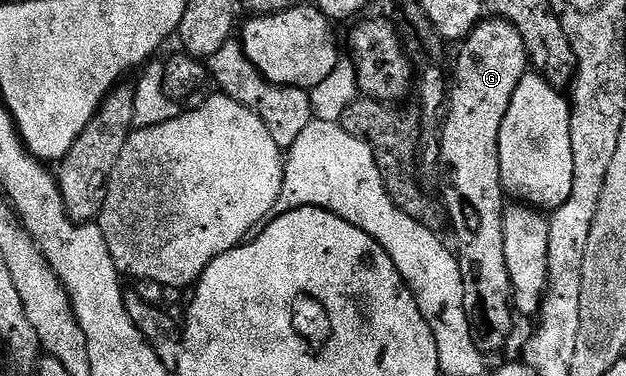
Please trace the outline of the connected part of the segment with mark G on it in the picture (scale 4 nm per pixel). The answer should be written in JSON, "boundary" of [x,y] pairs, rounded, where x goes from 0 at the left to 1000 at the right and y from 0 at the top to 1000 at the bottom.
{"boundary":[[[794,45],[772,48],[770,59],[743,104],[736,106],[733,125],[738,128],[732,136],[732,181],[725,189],[725,210],[722,199],[722,229],[717,234],[716,271],[709,287],[712,330],[706,338],[706,370],[703,367],[703,423],[708,436],[712,431],[719,441],[719,476],[725,484],[719,497],[719,572],[725,580],[725,625],[732,633],[728,676],[735,705],[735,726],[738,729],[738,755],[741,758],[741,822],[751,856],[751,883],[757,899],[757,915],[772,939],[784,939],[783,934],[799,931],[813,907],[815,888],[821,880],[821,848],[824,851],[824,830],[818,814],[812,699],[805,694],[805,588],[802,585],[802,564],[808,559],[812,540],[805,527],[802,473],[799,471],[799,332],[805,322],[805,301],[812,301],[812,279],[818,279],[818,247],[824,247],[824,226],[831,226],[834,207],[843,197],[847,152],[840,141],[837,98],[831,98],[831,88],[810,51]]]}

